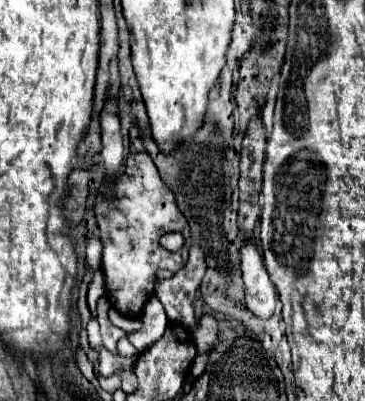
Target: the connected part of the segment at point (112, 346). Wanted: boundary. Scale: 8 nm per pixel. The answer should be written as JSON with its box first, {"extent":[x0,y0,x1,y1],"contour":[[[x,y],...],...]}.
{"extent":[97,297,126,355],"contour":[[[101,297],[99,299],[99,303],[97,303],[97,321],[100,325],[100,333],[103,338],[103,345],[107,348],[112,354],[118,355],[118,351],[116,350],[117,342],[122,337],[126,336],[126,332],[122,329],[114,326],[109,318],[109,301],[107,301],[107,297]]]}

